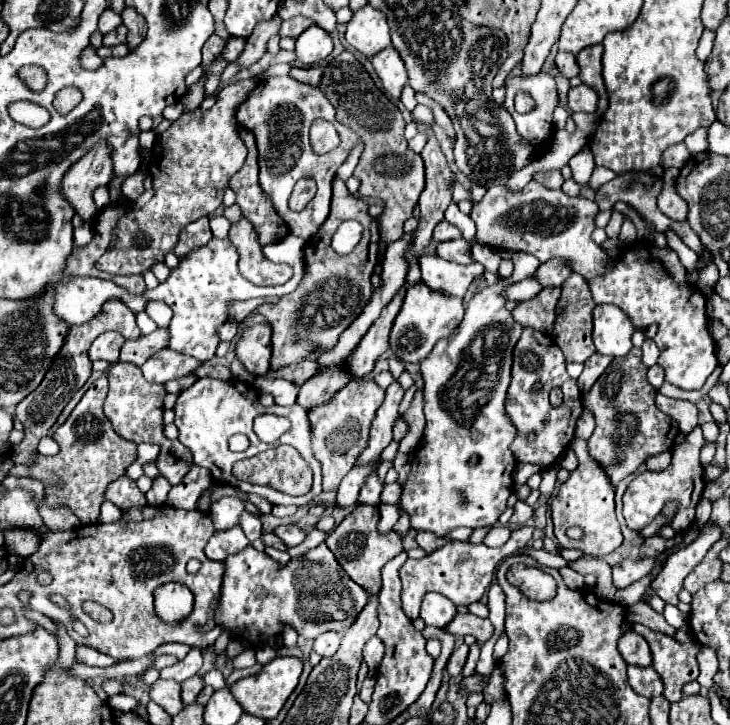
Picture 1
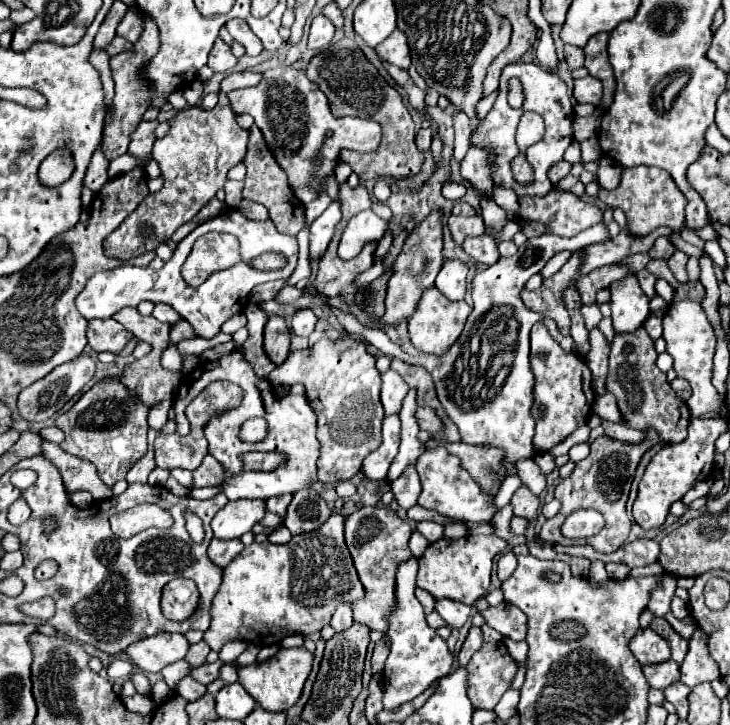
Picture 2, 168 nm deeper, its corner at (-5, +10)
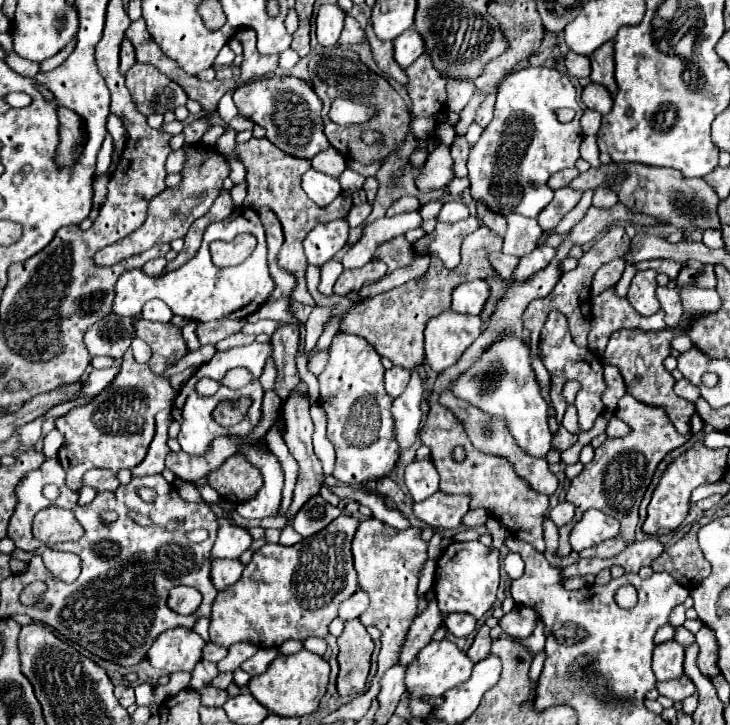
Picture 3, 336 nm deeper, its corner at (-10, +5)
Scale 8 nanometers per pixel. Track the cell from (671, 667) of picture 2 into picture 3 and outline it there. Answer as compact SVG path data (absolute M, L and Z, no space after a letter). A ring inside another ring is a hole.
M682 675L680 679L656 683L656 689L658 689L660 695L664 695L664 697L668 697L672 701L684 701L686 697L690 697L692 693L696 693L694 683L686 675Z

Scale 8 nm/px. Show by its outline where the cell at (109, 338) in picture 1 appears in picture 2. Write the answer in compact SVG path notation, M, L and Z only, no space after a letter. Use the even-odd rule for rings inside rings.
M107 318L107 320L91 320L87 338L89 338L89 346L95 352L107 350L107 352L119 354L133 336L119 322L115 322L113 318Z

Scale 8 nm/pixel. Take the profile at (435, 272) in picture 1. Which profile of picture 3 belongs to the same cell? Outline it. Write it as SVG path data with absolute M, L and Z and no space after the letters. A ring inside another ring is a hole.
M472 281L458 285L452 295L452 309L458 313L480 315L490 297L490 287L486 281Z

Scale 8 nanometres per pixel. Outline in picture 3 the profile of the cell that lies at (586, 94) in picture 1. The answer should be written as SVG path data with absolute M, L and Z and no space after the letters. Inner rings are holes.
M590 83L588 87L584 87L584 91L582 91L582 103L588 109L596 109L602 115L610 113L612 105L614 105L608 89L604 89L604 85L596 85L596 83Z

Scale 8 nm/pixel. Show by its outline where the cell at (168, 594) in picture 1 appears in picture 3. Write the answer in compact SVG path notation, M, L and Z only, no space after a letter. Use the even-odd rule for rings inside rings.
M176 587L172 589L170 597L168 597L168 607L172 607L176 613L180 615L190 615L198 609L202 597L196 589L192 587Z

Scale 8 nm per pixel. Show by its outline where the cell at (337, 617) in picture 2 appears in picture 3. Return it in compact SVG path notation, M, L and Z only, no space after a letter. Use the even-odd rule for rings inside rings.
M356 591L352 597L348 597L344 603L340 603L340 619L344 621L350 621L352 617L360 617L368 607L368 595L364 591Z

